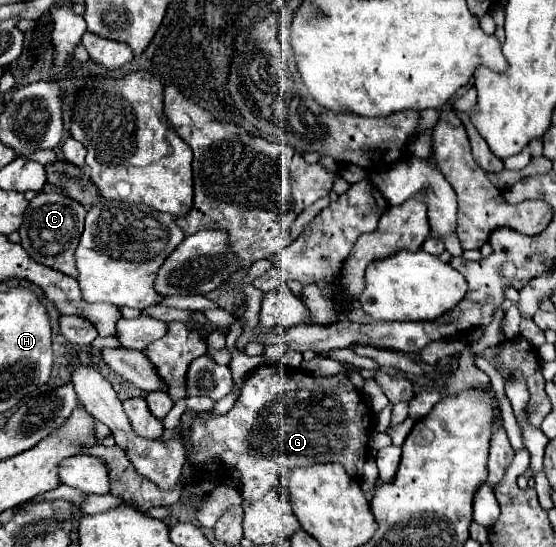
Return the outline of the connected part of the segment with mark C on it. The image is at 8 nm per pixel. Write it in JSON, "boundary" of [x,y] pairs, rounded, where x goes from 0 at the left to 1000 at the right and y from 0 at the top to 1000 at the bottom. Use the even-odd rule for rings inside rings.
{"boundary":[[[101,349],[72,353],[68,360],[61,360],[54,367],[54,375],[43,389],[43,411],[32,422],[40,433],[40,452],[68,481],[86,484],[115,503],[140,506],[133,459],[137,459],[144,430],[151,422],[151,397],[155,397],[155,382],[140,367],[133,367],[112,353],[101,353]]]}

